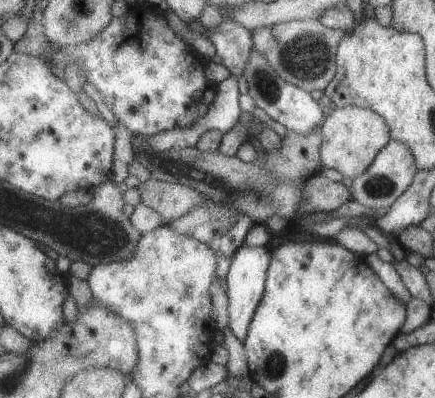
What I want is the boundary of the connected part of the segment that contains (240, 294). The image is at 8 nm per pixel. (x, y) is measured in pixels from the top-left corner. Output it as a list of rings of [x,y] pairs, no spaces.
[[[241,247],[231,258],[232,264],[227,275],[228,296],[230,299],[230,322],[229,329],[235,334],[240,342],[245,344],[253,318],[260,308],[266,292],[266,281],[268,271],[272,264],[272,254],[269,248],[262,247]]]

